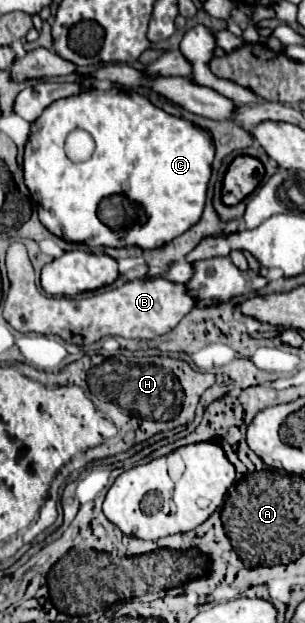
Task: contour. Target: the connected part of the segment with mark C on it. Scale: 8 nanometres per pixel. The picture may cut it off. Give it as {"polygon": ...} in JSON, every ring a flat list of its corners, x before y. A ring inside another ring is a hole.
{"polygon":[[94,87,90,91,80,91,78,95,58,99,42,111,42,115,32,123,32,133,25,144,22,168,24,183,32,199,38,203,40,221,50,233,66,241,84,243,90,247,108,245,112,248,138,246,142,249,156,249,182,235,200,219,206,201,208,179,212,173,212,159,214,143,206,129,200,129,180,117,168,115,136,91,118,91,116,87,98,91],[76,127,88,131,96,141,96,151,86,163,72,163,64,153,64,139],[116,193,126,195,144,207,148,213,144,229,104,229,104,223,100,223,96,215,96,203]]}

